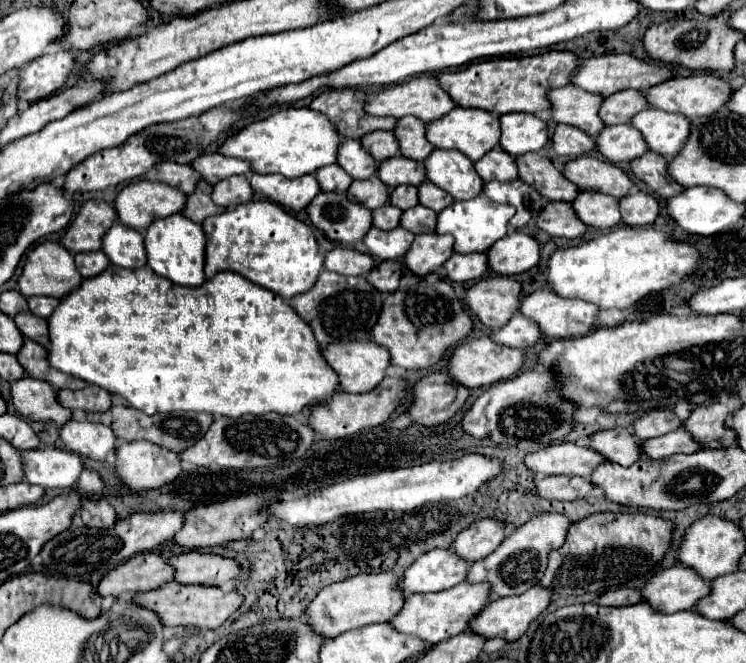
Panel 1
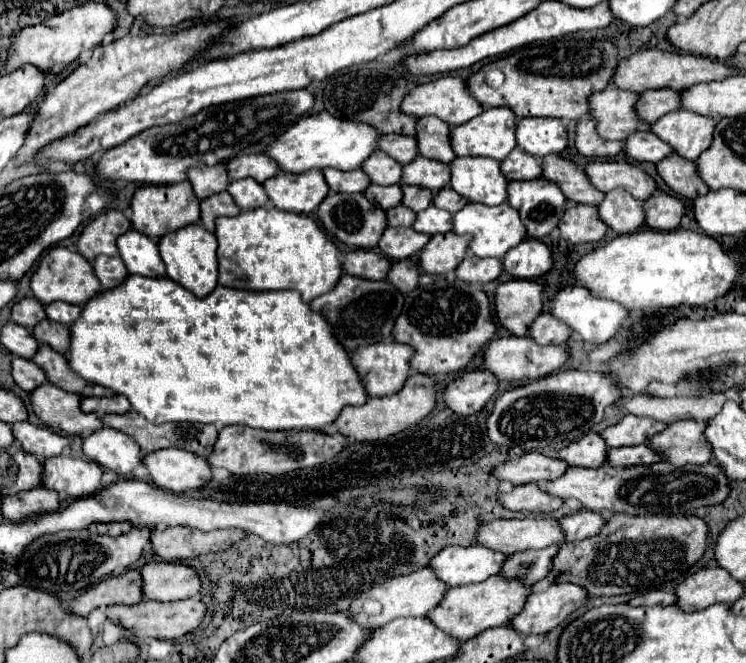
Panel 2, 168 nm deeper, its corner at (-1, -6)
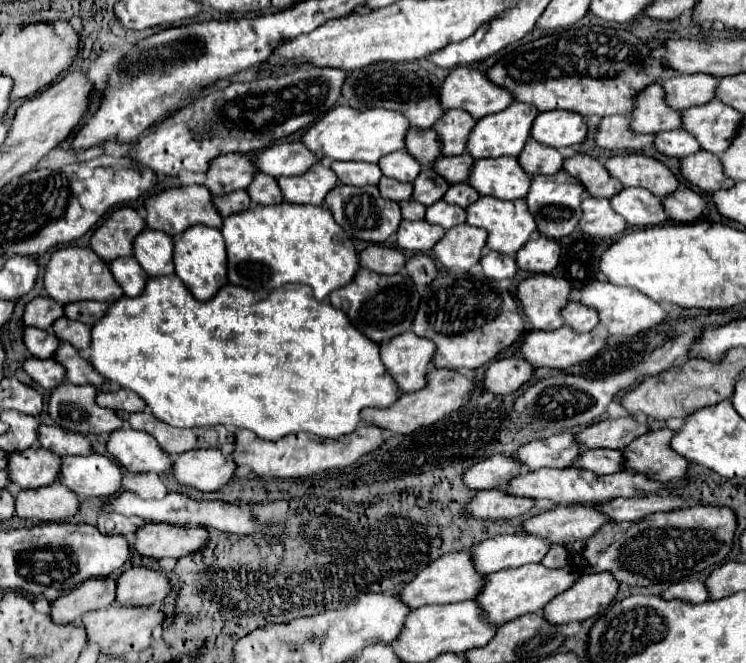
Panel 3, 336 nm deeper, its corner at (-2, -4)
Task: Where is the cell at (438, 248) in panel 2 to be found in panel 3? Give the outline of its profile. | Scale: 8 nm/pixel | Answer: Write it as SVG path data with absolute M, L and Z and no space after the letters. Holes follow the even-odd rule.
M456 225L432 247L432 257L446 269L470 269L484 255L486 231L470 225Z

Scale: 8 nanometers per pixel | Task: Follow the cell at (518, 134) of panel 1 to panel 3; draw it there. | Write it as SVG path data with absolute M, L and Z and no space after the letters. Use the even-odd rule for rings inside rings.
M546 111L536 115L530 137L542 145L560 149L560 147L582 143L586 137L586 131L588 131L588 125L584 123L582 117L578 117L578 113Z

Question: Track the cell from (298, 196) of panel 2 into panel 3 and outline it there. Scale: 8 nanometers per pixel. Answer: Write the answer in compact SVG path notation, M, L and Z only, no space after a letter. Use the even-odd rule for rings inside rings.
M316 163L306 173L294 177L278 177L278 185L284 201L298 205L322 205L326 193L338 183L336 173L324 165Z

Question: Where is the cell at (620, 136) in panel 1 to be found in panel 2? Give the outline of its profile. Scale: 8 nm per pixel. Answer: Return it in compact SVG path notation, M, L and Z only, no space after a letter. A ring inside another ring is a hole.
M641 131L641 133L629 135L629 139L625 141L625 153L635 161L659 163L661 159L669 157L673 149L667 143L663 143L661 139L657 139L657 135L653 135L651 131L647 133Z

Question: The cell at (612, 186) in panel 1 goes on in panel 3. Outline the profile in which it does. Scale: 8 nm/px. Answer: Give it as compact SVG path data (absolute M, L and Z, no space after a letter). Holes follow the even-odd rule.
M616 155L604 167L624 187L644 187L660 199L678 187L678 179L660 161L646 155Z

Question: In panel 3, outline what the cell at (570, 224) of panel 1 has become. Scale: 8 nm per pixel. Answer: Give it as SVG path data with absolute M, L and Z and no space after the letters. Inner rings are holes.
M584 199L578 229L592 237L616 237L626 231L626 221L610 209L608 199Z

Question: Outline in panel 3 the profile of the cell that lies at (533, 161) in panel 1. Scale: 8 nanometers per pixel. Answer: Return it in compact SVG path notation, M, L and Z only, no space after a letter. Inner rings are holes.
M576 153L574 157L564 161L562 171L576 177L584 185L584 189L592 197L598 197L598 199L610 199L622 189L622 185L618 181L614 181L614 177L610 177L610 173L606 173L604 165L590 155Z

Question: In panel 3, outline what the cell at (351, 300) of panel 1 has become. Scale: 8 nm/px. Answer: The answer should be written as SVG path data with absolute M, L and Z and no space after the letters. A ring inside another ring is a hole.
M358 269L356 277L348 285L330 293L328 301L332 307L342 309L354 323L354 327L362 331L364 337L368 337L374 343L386 343L392 337L410 331L410 323L418 309L420 295L410 277L406 277L404 273L378 275L368 269Z

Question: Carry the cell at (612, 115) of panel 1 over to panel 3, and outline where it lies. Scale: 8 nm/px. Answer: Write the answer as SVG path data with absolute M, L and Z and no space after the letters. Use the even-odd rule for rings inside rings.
M702 73L696 75L674 75L662 87L666 95L666 103L672 109L688 109L694 105L704 105L716 95L718 87L716 77L706 77Z

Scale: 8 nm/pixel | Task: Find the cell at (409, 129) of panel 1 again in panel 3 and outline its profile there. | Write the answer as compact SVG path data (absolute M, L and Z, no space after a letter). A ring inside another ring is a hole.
M462 109L444 111L444 117L434 125L442 143L442 155L450 157L450 155L464 153L466 137L474 127L474 123L476 121Z

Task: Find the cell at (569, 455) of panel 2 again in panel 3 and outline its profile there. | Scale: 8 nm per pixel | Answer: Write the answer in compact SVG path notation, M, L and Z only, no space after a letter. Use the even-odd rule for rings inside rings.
M560 433L544 441L530 441L514 451L514 457L518 457L528 471L534 471L540 467L568 467L580 457L580 453L582 447L576 437L572 433Z

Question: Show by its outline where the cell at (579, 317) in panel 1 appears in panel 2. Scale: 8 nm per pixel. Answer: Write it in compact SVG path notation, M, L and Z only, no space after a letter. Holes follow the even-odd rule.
M567 285L553 299L551 315L555 315L557 319L561 319L563 323L567 323L571 327L571 331L579 333L587 343L597 343L599 345L599 343L609 341L621 329L621 325L629 317L629 311L627 311L627 307L621 307L621 303L617 303L617 301L597 299L595 295L591 295L591 291L587 287Z

